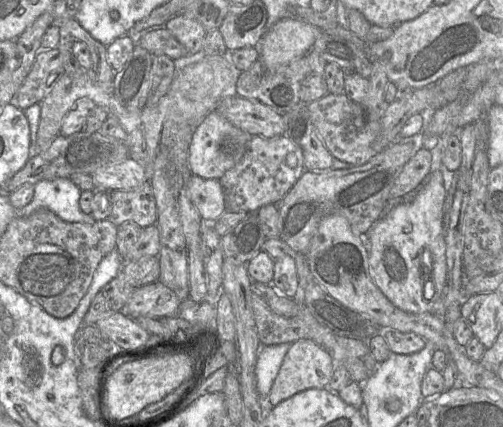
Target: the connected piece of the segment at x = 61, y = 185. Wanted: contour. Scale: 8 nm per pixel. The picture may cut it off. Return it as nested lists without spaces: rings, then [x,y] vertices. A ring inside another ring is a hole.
[[[69,178],[41,180],[34,185],[30,205],[17,208],[18,217],[26,217],[40,208],[47,208],[66,222],[94,223],[93,217],[80,209],[81,191]]]

